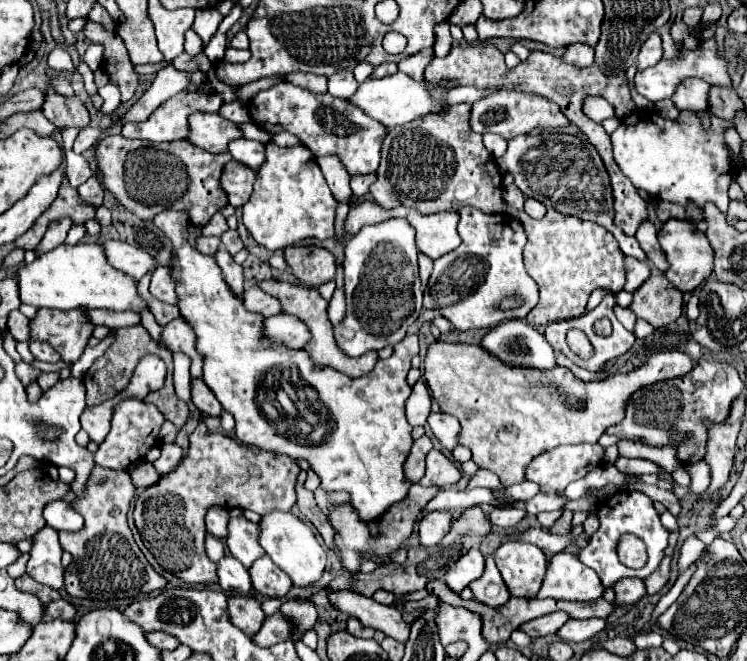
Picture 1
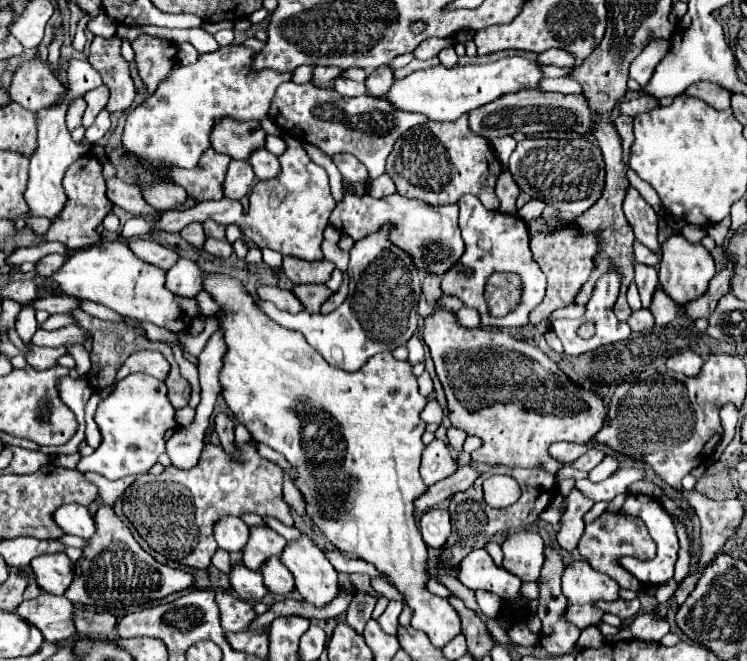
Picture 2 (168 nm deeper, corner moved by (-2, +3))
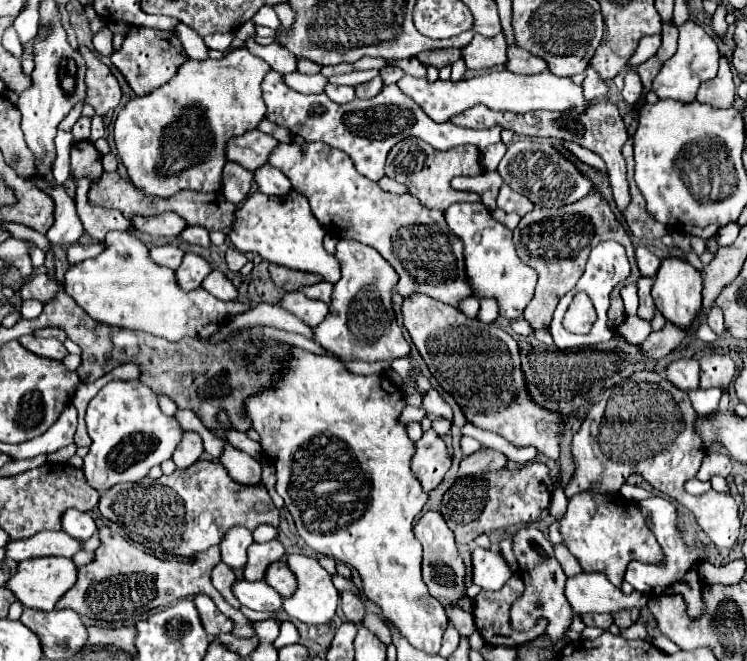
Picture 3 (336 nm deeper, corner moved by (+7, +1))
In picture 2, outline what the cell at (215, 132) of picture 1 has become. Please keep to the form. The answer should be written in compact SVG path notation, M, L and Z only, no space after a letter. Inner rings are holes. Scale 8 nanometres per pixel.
M221 119L213 133L211 143L217 153L229 155L231 159L249 159L253 149L261 149L265 141L265 131L261 129L259 121L239 123L233 119Z

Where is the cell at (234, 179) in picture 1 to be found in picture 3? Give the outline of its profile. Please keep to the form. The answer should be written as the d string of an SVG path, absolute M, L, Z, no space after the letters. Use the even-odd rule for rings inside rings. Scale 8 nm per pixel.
M226 163L222 171L222 187L220 193L224 195L226 201L230 203L242 203L252 187L252 173L240 167L238 163Z

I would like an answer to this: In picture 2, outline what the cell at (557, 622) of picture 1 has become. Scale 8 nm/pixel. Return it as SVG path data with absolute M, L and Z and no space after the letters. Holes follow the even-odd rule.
M569 605L565 617L579 629L585 629L589 625L599 625L603 615L605 615L605 611L601 611L595 605Z

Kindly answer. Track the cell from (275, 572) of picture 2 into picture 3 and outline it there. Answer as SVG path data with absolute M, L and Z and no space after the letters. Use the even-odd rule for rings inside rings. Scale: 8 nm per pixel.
M274 561L268 565L264 581L274 587L282 597L290 597L296 591L296 579L294 573L286 567L284 561Z

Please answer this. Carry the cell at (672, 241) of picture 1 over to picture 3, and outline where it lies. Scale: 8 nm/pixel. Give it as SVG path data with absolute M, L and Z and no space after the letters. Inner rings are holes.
M666 257L660 263L660 269L654 277L654 287L652 287L652 297L656 303L656 309L674 325L686 327L690 321L696 317L702 305L702 273L692 267L686 259L680 257Z

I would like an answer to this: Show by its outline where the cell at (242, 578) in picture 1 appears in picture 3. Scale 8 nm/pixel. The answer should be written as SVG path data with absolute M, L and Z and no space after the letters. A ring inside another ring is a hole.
M238 579L234 581L232 591L244 607L250 607L254 611L276 611L282 607L280 595L266 581L250 583L246 579Z

